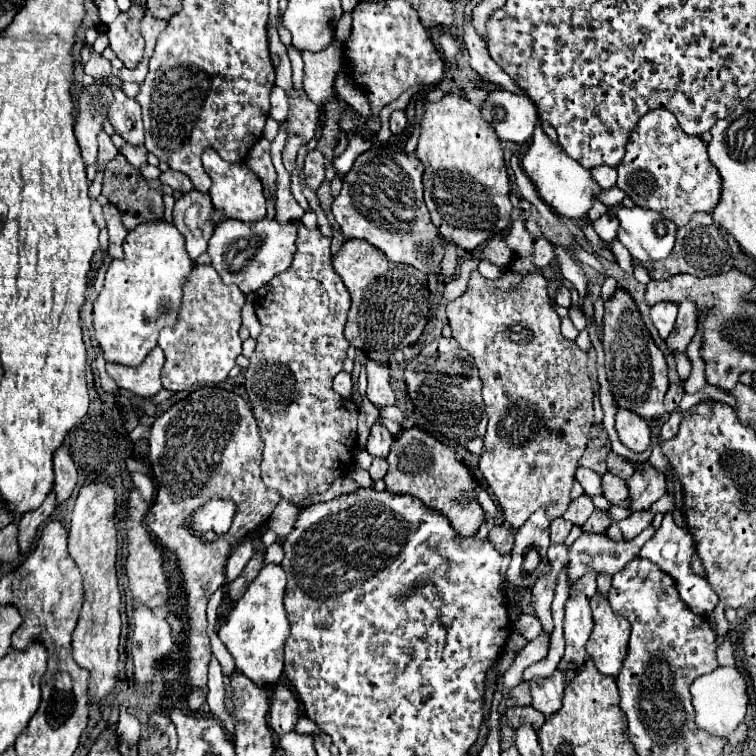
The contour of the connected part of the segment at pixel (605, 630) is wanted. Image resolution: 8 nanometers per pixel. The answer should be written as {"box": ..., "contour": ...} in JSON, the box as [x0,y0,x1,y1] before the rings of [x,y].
{"box":[588,596,630,676],"contour":[[[594,596],[590,606],[594,616],[594,630],[588,640],[588,656],[602,674],[618,676],[626,656],[630,624],[624,620],[624,616],[612,610],[606,596]]]}

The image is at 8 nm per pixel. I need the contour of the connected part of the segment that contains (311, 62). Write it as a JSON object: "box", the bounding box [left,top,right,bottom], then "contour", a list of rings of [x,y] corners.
{"box":[302,40,342,108],"contour":[[[334,40],[320,52],[302,52],[304,58],[304,90],[308,98],[322,108],[334,94],[332,84],[342,62],[342,46]]]}

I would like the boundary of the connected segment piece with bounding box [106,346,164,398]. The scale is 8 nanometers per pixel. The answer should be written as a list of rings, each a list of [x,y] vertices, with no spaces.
[[[156,346],[146,356],[146,360],[136,368],[122,364],[106,364],[108,374],[114,378],[114,382],[120,388],[130,390],[144,398],[154,398],[162,390],[162,380],[160,380],[162,368],[164,368],[164,350],[160,346]]]

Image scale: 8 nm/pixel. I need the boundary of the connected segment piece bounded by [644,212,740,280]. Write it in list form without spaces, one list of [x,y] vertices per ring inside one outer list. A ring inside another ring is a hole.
[[[698,212],[692,216],[692,220],[682,226],[676,234],[676,246],[672,250],[672,254],[660,262],[646,262],[644,266],[650,272],[650,278],[670,278],[674,274],[686,272],[686,274],[694,274],[694,276],[714,276],[720,272],[728,272],[734,268],[734,258],[738,256],[740,246],[736,244],[736,240],[730,236],[730,232],[726,232],[724,228],[720,228],[720,224],[716,224],[712,220],[710,212]]]

